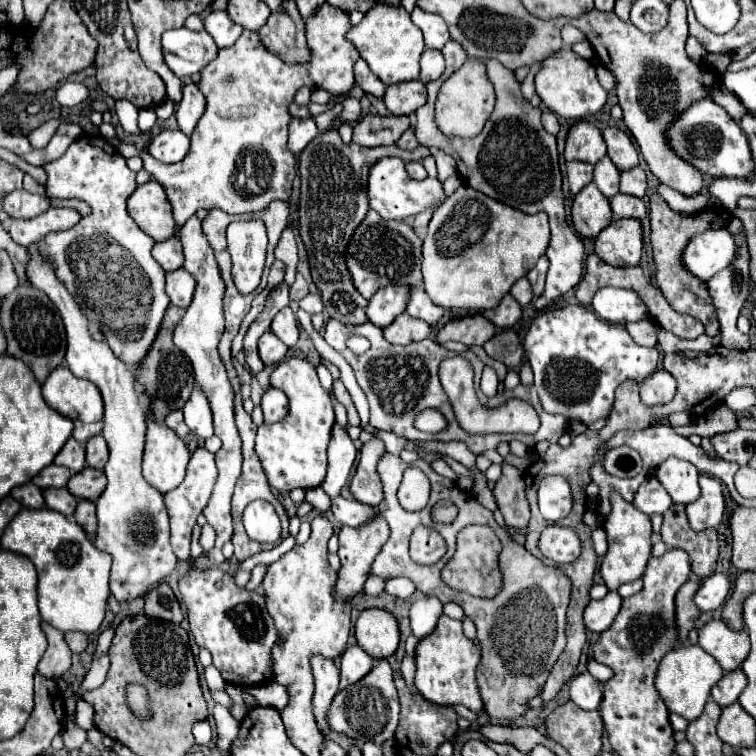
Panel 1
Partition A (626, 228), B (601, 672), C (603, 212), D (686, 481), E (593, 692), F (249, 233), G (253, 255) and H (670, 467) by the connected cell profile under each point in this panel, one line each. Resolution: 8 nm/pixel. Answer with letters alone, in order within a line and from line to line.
A
B
C
D H
E
F G

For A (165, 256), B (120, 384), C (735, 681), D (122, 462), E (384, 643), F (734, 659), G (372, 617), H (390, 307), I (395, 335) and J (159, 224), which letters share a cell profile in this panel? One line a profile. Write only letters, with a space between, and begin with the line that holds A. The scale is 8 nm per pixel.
A
B D
C
E G
F
H
I
J

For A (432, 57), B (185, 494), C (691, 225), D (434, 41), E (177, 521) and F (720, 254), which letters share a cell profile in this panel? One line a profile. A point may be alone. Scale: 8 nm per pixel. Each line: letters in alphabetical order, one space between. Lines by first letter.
A
B E
C
D
F

